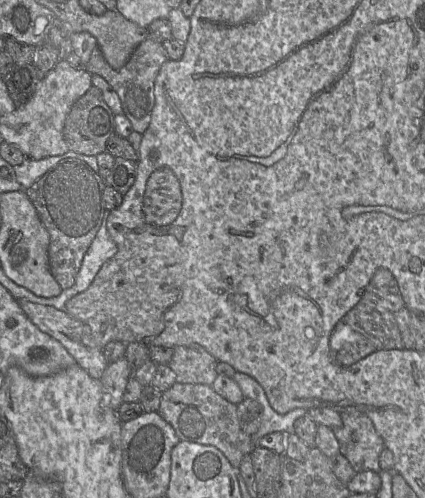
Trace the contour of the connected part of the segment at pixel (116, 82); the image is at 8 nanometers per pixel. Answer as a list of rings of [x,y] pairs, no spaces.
[[[146,38],[134,50],[129,61],[120,69],[109,66],[99,47],[92,51],[89,61],[83,66],[90,74],[104,78],[118,94],[123,115],[130,121],[135,132],[144,134],[151,121],[155,104],[154,84],[161,66],[168,60],[168,54],[162,44]]]

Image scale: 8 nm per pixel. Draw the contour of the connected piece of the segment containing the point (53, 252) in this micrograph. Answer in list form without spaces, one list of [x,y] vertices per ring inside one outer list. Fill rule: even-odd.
[[[66,158],[24,190],[49,234],[49,270],[62,290],[74,285],[84,254],[101,226],[105,186],[104,179],[87,163]]]

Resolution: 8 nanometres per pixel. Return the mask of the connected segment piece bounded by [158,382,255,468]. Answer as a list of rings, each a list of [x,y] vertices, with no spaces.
[[[176,382],[169,389],[162,392],[158,412],[173,427],[180,440],[215,446],[235,468],[239,468],[243,457],[250,454],[255,447],[251,436],[246,434],[240,426],[237,405],[216,393],[212,386]]]

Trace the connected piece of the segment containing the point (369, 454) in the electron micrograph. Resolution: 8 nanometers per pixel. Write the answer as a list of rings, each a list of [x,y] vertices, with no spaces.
[[[340,413],[342,426],[331,428],[342,453],[358,472],[379,473],[379,456],[384,449],[383,439],[377,434],[369,417],[364,414]]]

